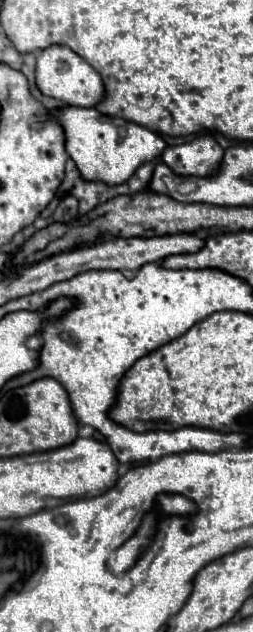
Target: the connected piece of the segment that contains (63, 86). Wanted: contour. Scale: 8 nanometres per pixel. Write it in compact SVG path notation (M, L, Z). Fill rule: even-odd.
M53 44L47 46L45 50L41 50L39 58L37 58L37 70L35 70L35 80L37 80L37 88L51 98L63 100L71 106L81 106L81 108L93 108L97 102L101 102L105 98L105 86L101 76L97 74L97 70L93 70L79 54L75 54L69 46L61 46L61 44Z

